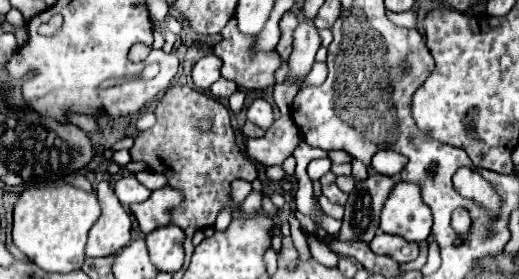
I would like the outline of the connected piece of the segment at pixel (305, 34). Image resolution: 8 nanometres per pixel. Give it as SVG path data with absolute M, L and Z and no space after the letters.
M302 21L294 29L294 43L292 43L290 59L288 59L286 81L304 79L310 73L318 47L320 47L320 37L318 37L318 31L316 31L314 23Z

